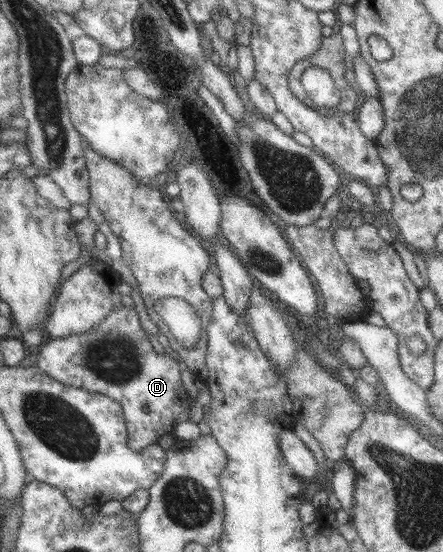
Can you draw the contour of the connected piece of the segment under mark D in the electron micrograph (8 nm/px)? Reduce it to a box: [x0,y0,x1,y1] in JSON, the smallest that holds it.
[36,306,192,452]

